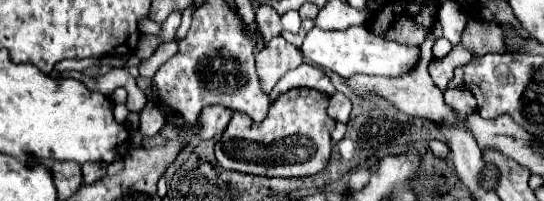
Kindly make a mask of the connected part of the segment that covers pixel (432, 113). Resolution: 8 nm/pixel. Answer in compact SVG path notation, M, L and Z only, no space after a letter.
M429 32L424 43L420 46L420 66L414 70L414 74L404 74L404 76L396 76L396 78L384 78L384 76L366 76L366 74L352 74L350 78L346 78L346 84L362 98L368 98L368 96L380 96L384 100L388 100L392 106L396 106L400 112L408 114L408 116L420 116L420 118L428 118L428 120L434 120L434 122L440 122L440 120L446 120L446 122L454 122L456 120L456 114L454 110L442 102L444 96L442 92L436 88L436 84L432 82L430 74L428 74L428 66L430 61L434 58L432 54L432 47L434 45L435 38L432 32Z

